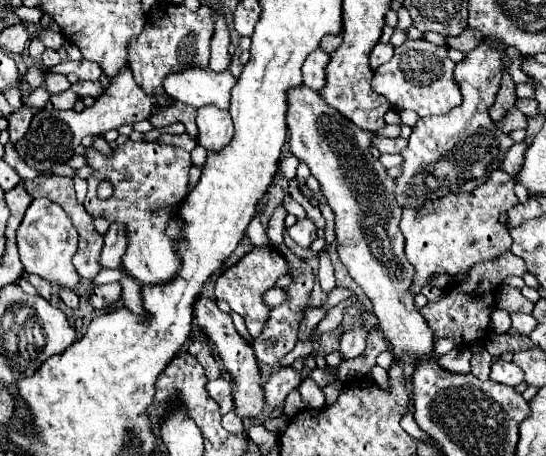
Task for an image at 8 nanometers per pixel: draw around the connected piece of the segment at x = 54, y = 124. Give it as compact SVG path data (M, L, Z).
M130 68L120 70L114 80L110 80L110 86L106 88L106 94L96 100L92 108L84 108L80 114L74 110L42 110L34 116L34 122L30 124L28 134L18 142L16 152L24 158L24 162L36 170L48 170L56 162L68 162L68 158L74 154L74 148L80 146L80 140L90 134L104 134L108 130L116 130L122 124L134 124L140 120L148 120L154 110L162 110L166 106L172 106L172 100L166 96L150 96L146 94L132 78Z

